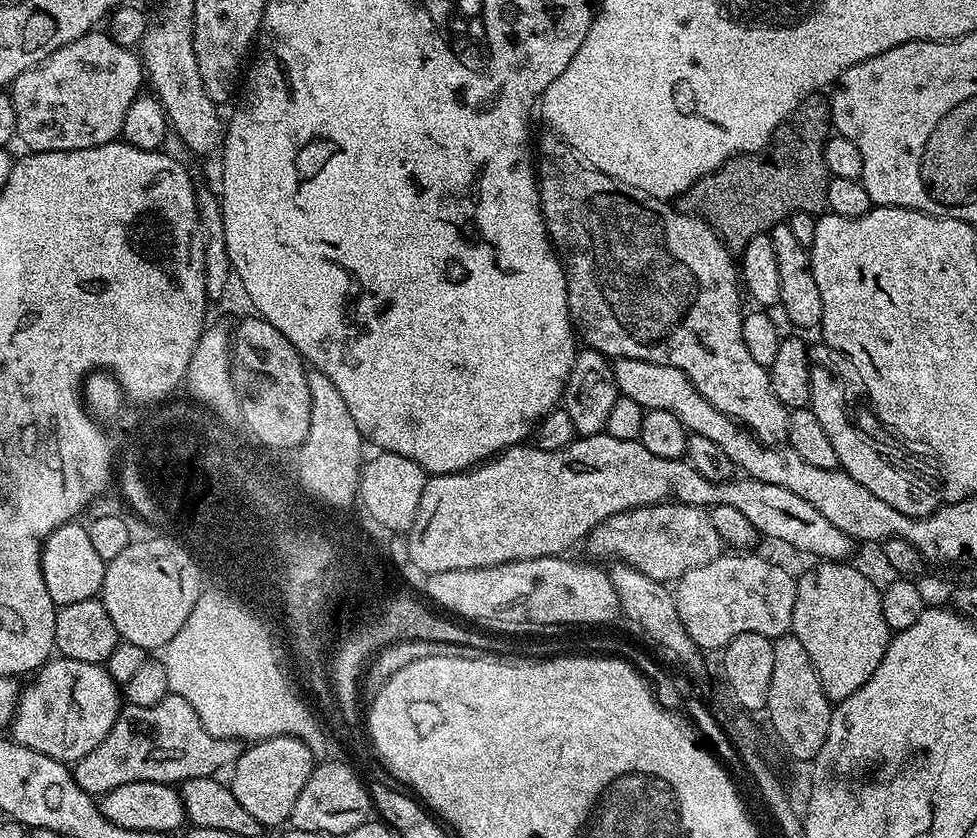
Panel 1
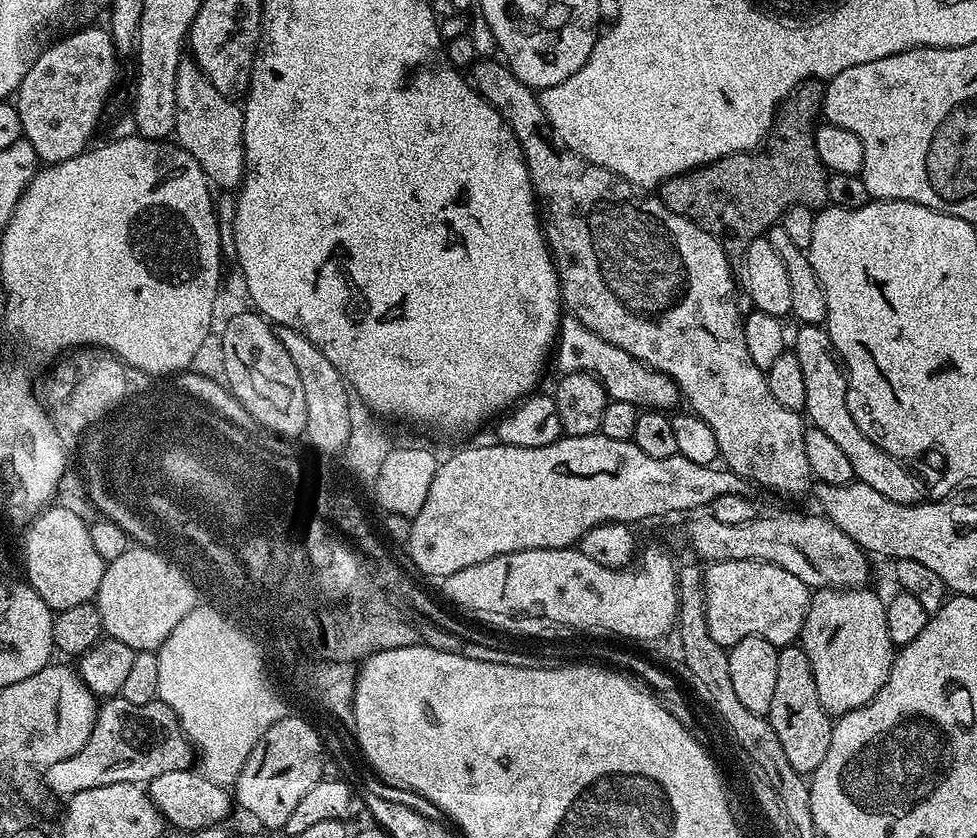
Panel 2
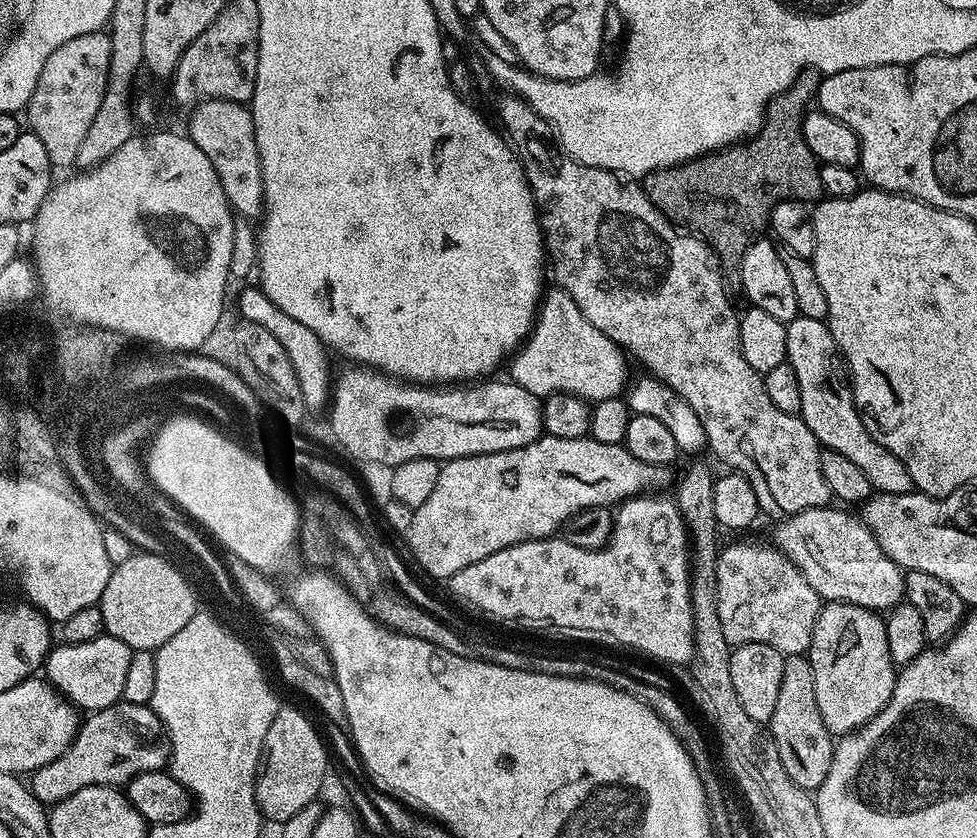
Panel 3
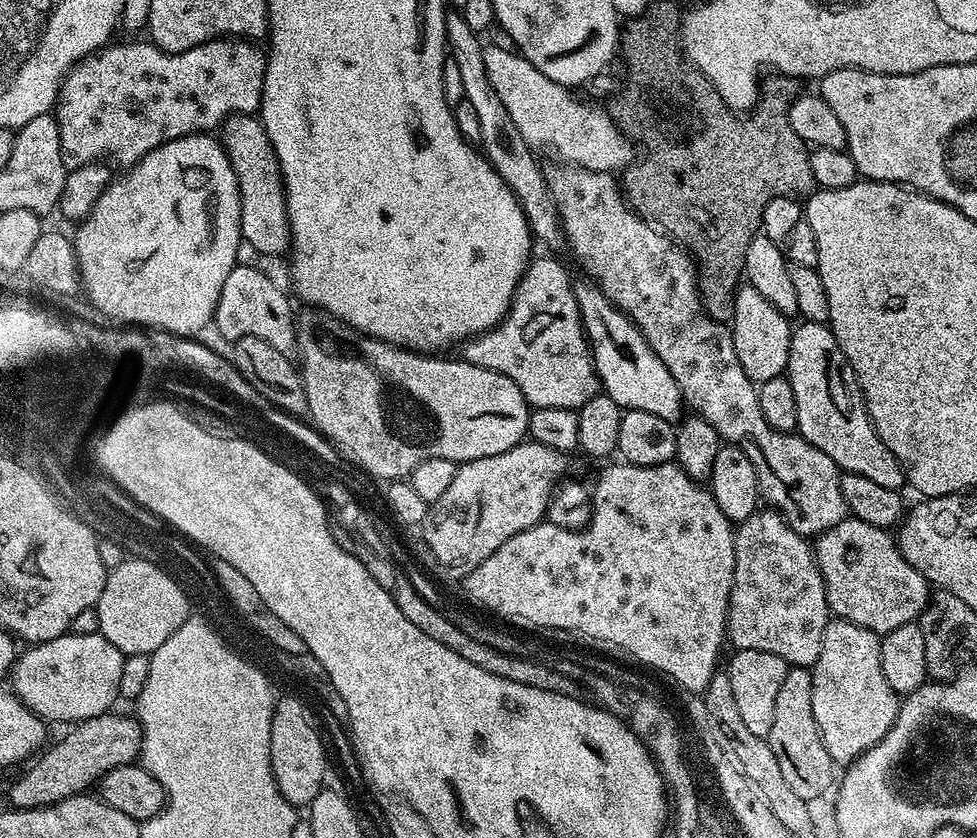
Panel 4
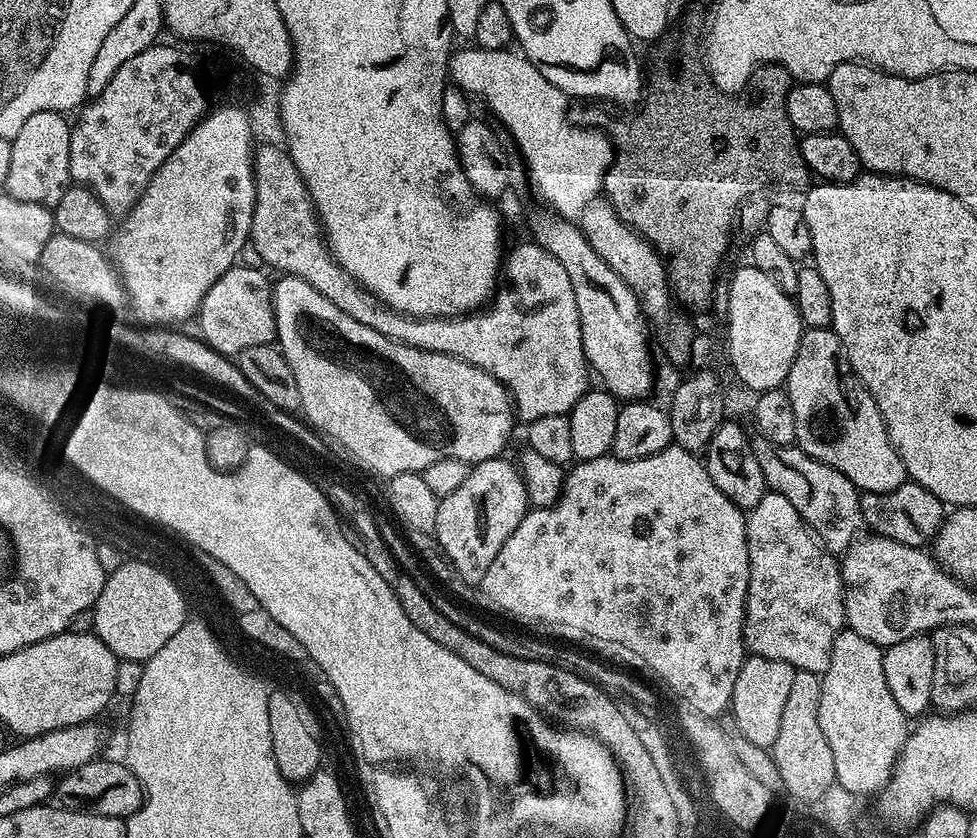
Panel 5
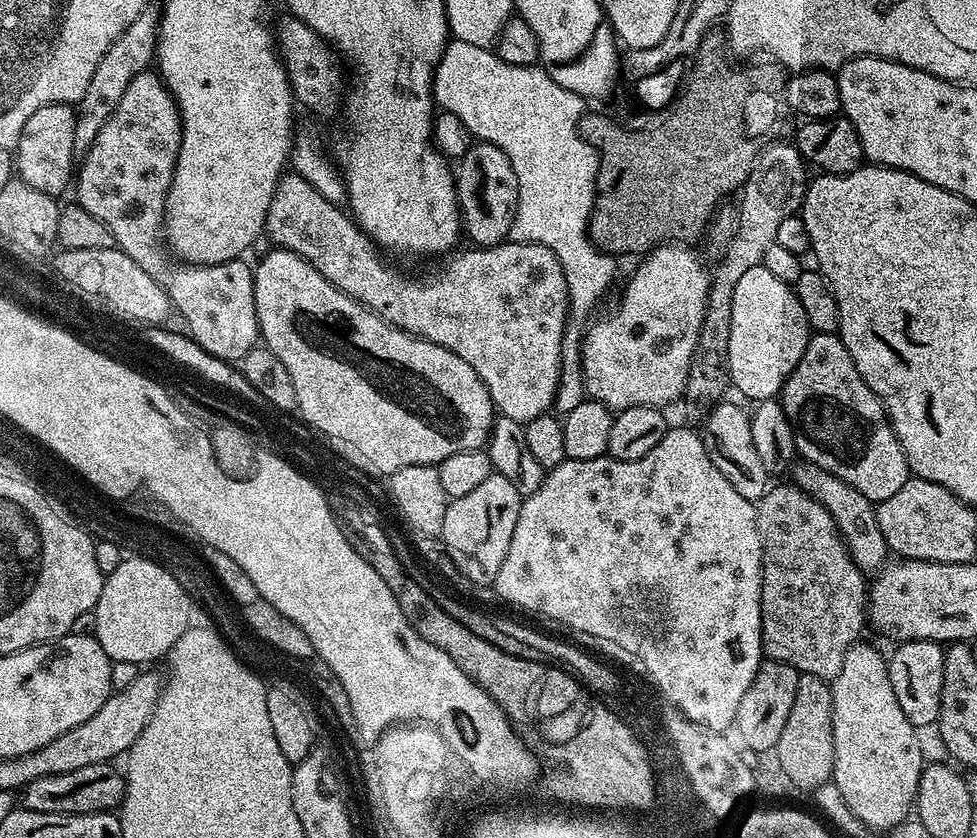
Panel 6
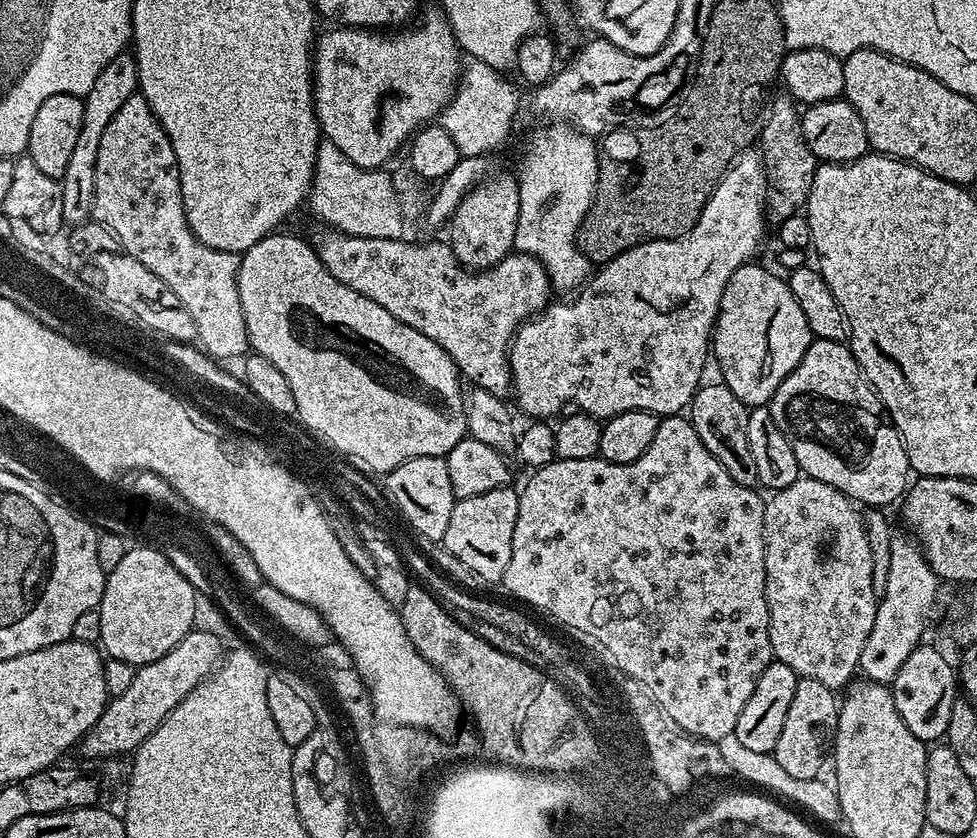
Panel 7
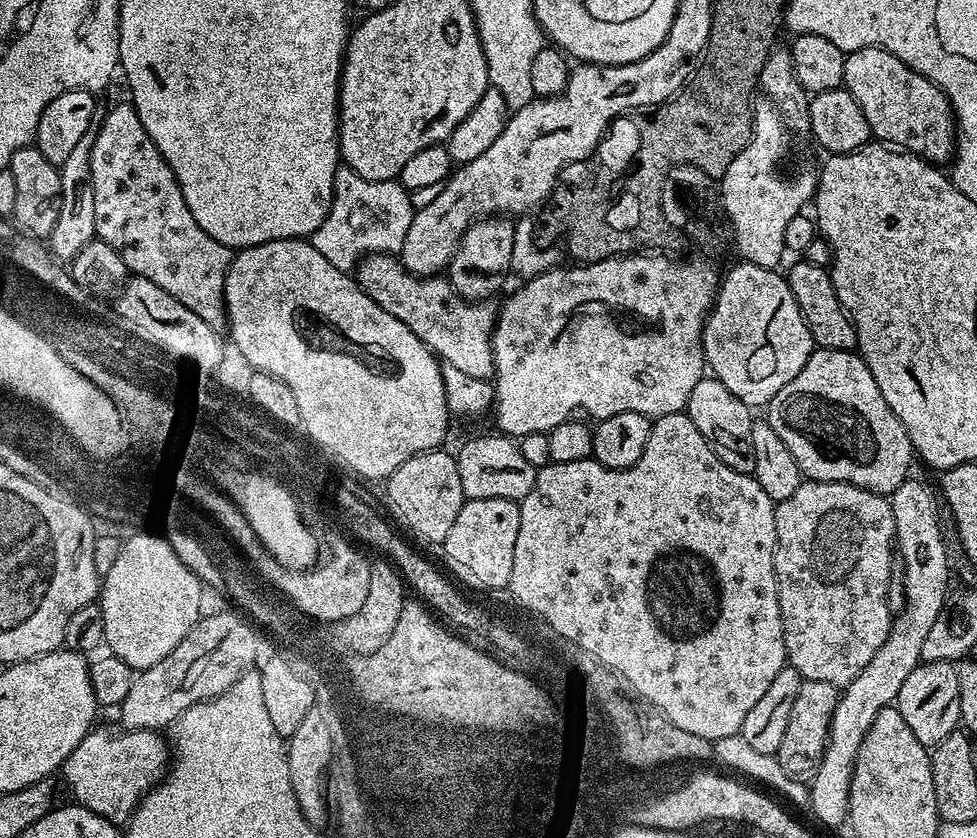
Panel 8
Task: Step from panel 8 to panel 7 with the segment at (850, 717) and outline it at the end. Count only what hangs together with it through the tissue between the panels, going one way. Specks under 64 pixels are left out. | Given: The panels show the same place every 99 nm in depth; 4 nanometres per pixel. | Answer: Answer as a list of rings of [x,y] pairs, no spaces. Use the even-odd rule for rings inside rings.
[[[906,534],[893,535],[890,542],[890,574],[876,606],[870,638],[866,638],[866,646],[860,655],[859,671],[863,679],[891,685],[898,670],[902,670],[902,662],[910,658],[915,648],[921,647],[923,640],[920,639],[924,636],[924,627],[928,624],[928,615],[936,604],[940,587],[942,581],[928,565],[928,558],[919,543]]]

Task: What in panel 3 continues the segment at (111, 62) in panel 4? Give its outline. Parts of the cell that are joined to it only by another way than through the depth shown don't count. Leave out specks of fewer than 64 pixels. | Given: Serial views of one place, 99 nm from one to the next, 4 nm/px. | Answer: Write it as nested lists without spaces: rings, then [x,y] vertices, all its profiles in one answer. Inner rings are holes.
[[[107,31],[82,34],[82,38],[70,38],[70,42],[58,46],[54,54],[46,60],[46,66],[42,68],[42,74],[38,76],[38,86],[34,86],[34,94],[30,98],[26,109],[28,116],[27,127],[41,139],[46,154],[50,154],[50,162],[53,169],[72,168],[78,158],[78,146],[82,146],[86,138],[86,130],[90,130],[90,122],[98,114],[98,106],[102,106],[104,90],[108,83],[108,67],[112,47]]]

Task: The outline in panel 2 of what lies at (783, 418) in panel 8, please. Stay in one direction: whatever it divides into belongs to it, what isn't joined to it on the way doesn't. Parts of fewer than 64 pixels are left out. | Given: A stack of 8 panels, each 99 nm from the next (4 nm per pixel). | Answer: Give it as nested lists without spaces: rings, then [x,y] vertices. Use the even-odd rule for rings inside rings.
[[[800,324],[797,329],[794,351],[798,362],[802,362],[802,378],[806,378],[804,412],[811,427],[822,430],[822,434],[829,436],[844,451],[850,466],[854,466],[854,474],[859,483],[878,490],[878,494],[890,498],[890,502],[925,503],[926,496],[923,490],[916,488],[920,480],[908,469],[911,467],[879,448],[874,441],[866,438],[866,434],[862,434],[862,430],[858,430],[858,422],[854,422],[848,409],[848,377],[835,353],[836,347],[827,327],[819,324]]]

